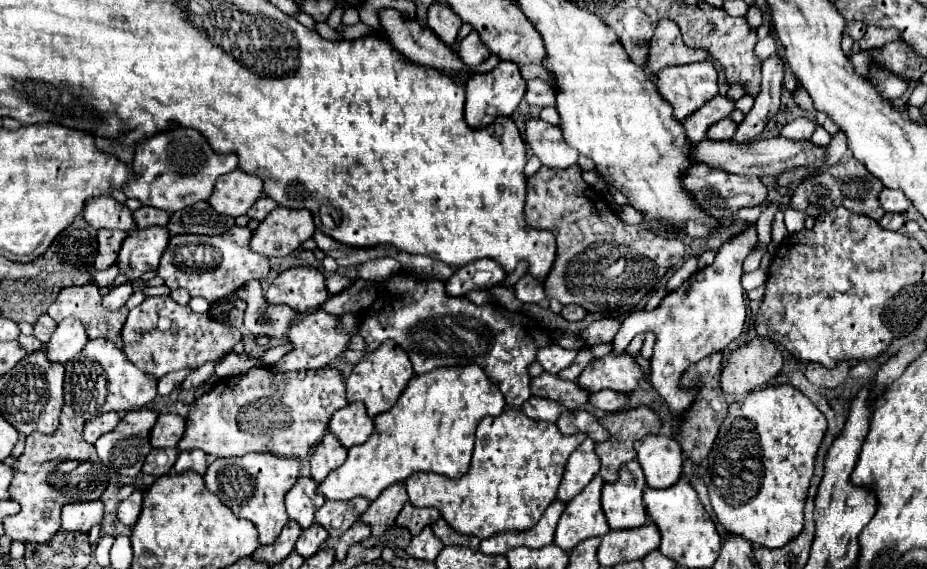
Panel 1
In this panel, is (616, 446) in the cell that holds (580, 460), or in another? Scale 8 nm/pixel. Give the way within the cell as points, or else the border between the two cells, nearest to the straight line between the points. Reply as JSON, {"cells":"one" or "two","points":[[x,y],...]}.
{"cells":"two","points":[[595,443],[595,451],[601,462],[599,475]]}

